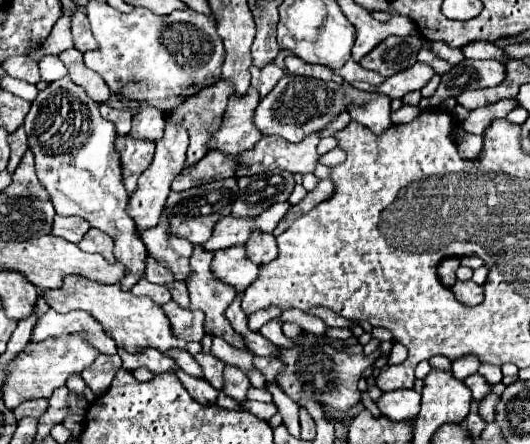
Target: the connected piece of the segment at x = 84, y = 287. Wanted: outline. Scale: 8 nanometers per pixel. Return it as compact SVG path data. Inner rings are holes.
M65 276L61 288L45 290L43 296L47 296L47 304L61 314L67 314L71 310L89 312L105 328L105 332L115 340L117 348L123 348L127 352L139 352L143 348L157 348L159 352L165 352L171 348L183 348L191 356L201 352L201 342L185 342L171 334L169 320L163 314L159 304L155 304L147 296L133 296L131 292L123 292L119 284L99 284L83 276Z

